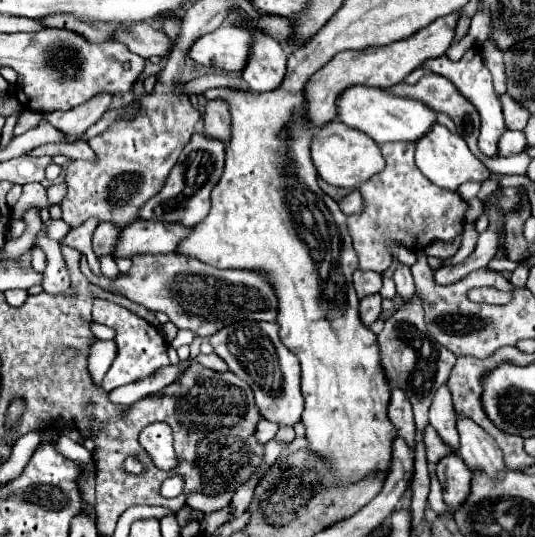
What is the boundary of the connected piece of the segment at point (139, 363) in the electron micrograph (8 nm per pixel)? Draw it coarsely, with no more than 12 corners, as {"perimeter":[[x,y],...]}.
{"perimeter":[[95,298],[93,320],[115,330],[117,356],[103,390],[171,364],[147,320]]}

